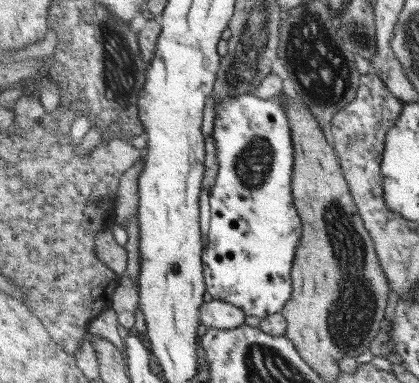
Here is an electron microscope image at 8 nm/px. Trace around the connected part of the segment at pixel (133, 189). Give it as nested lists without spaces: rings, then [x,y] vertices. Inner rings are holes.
[[[145,156],[122,176],[116,197],[115,216],[117,225],[126,229],[126,224],[139,213],[139,177],[145,168]]]

